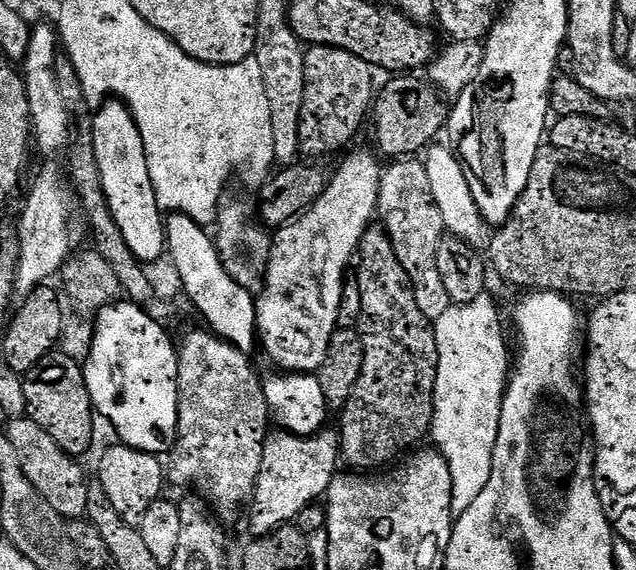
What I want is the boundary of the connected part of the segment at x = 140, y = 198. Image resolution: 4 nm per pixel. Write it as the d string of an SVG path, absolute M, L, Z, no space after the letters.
M112 98L91 117L93 130L93 150L97 154L97 170L101 170L101 186L125 238L125 246L140 262L155 260L165 252L165 216L157 202L153 190L153 178L149 178L149 162L145 162L145 144L141 142L141 132L126 104Z

